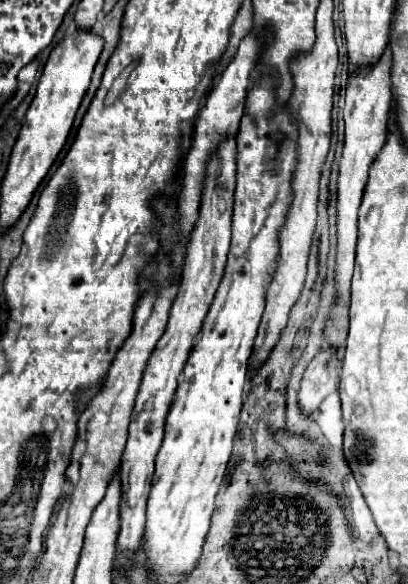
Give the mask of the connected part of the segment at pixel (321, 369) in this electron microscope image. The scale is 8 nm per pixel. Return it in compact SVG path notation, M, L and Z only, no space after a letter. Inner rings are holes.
M321 349L309 363L297 395L299 407L305 417L311 417L319 409L321 401L337 389L339 369L341 363L337 363L337 357L331 349Z

